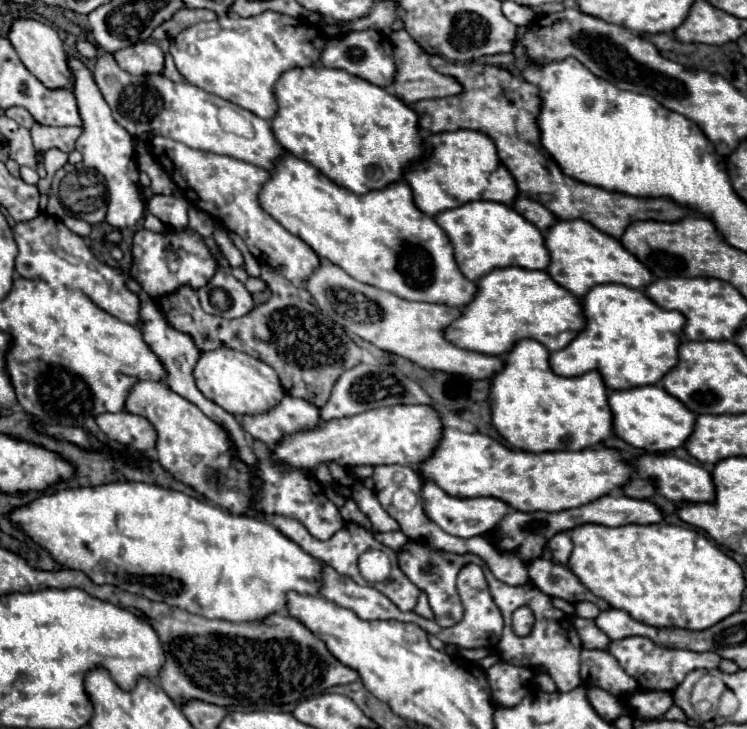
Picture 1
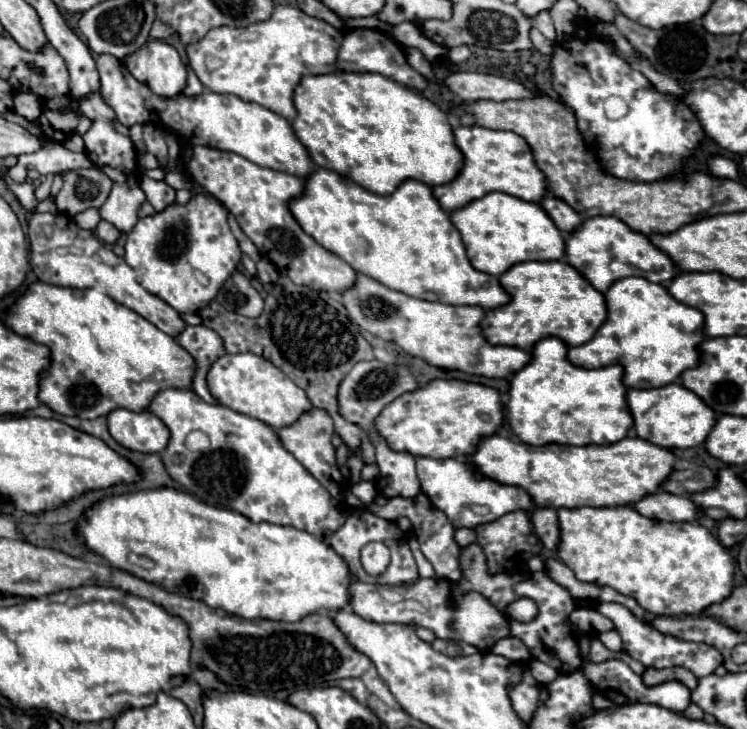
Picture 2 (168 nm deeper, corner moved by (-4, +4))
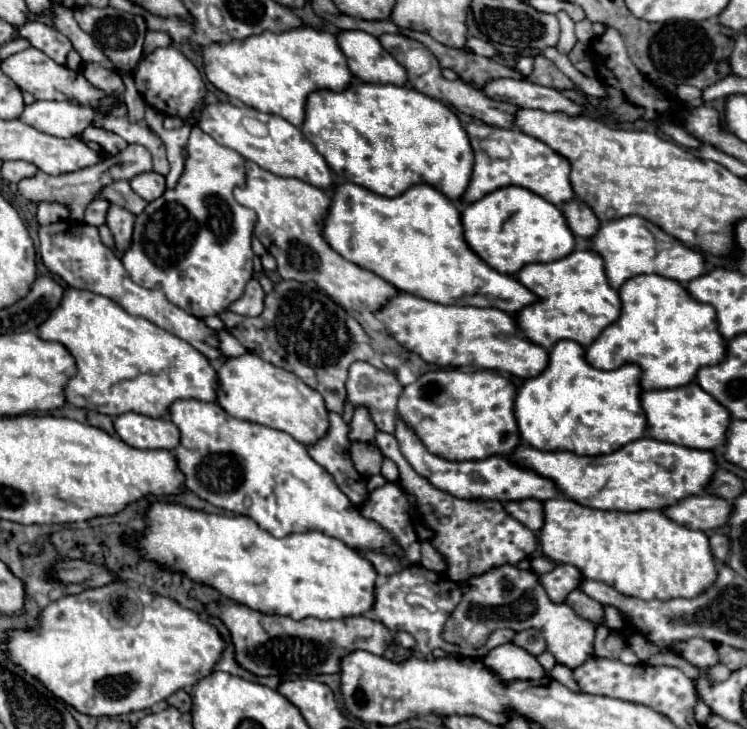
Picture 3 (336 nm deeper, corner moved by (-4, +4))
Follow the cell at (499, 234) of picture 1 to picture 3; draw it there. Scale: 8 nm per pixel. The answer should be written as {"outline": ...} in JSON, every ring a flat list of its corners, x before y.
{"outline":[[506,186,506,188,498,188,490,194,486,194,482,200,472,202,464,208,462,212,462,226,464,226,464,238,468,242,468,246,494,270,498,270,500,274,518,274,518,270,526,264,532,262,554,262,560,260,564,256,568,256,570,252,574,252,574,234,568,228,560,208,556,208,554,204,546,202,544,198,536,196,530,190,524,190,520,186]]}

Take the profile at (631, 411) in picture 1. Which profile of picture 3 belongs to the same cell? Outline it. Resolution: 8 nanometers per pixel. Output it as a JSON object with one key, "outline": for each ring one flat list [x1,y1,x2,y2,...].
{"outline":[[696,382,668,390,648,390,640,396,646,414,646,434,654,440,680,444,696,450,712,450,726,440,726,430,730,424,730,412,720,406,710,394,706,394]]}

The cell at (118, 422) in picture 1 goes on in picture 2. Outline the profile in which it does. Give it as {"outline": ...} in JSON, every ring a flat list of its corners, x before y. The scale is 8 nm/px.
{"outline":[[114,410,108,414,112,438,134,452,162,452,170,440,168,426,150,410]]}

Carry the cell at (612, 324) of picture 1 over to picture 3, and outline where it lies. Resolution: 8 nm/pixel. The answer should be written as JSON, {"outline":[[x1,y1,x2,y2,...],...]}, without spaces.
{"outline":[[634,276,626,280,620,290,622,312,616,322,606,326,602,334,586,348,586,360,594,368,600,370,616,370,624,364,638,364,642,368,642,390,660,390,660,388,678,388,680,384,688,384,694,380,698,368,714,366,724,360,726,342,716,328,716,312,710,304,696,302,690,294,676,282,662,276]]}

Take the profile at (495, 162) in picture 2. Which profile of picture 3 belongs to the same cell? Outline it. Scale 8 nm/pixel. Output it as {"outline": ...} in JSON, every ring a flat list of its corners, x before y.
{"outline":[[482,122,466,124,466,134,474,150,474,170,472,170,470,186,458,200,460,204,472,204,482,196,486,196,488,192,494,192,504,186,526,188,556,206,562,206,574,196,568,178,570,164,566,162,566,158,556,154,552,148,548,148,544,142,524,134,518,128,508,128,508,130,492,128]]}

